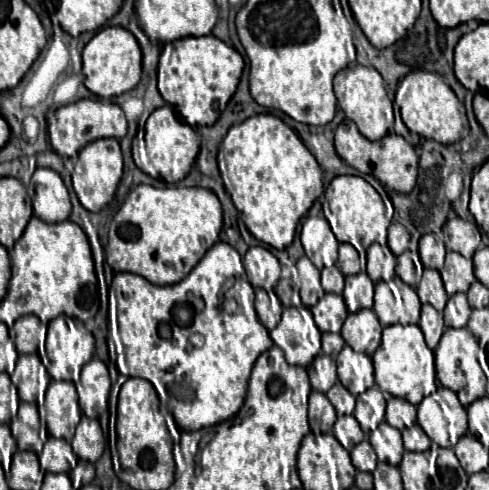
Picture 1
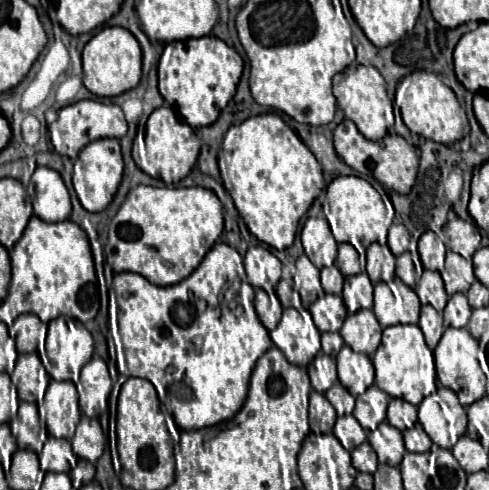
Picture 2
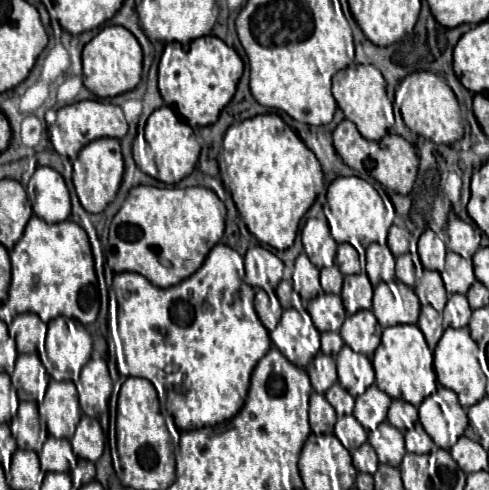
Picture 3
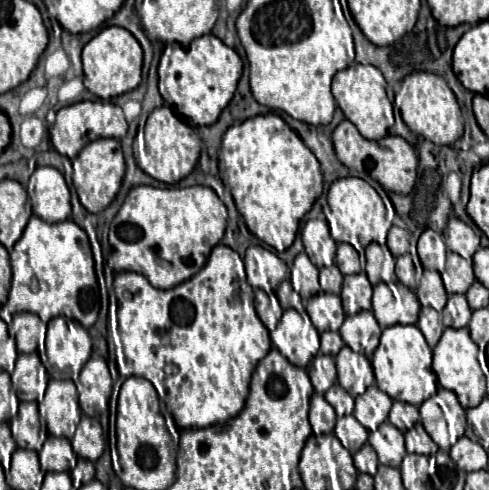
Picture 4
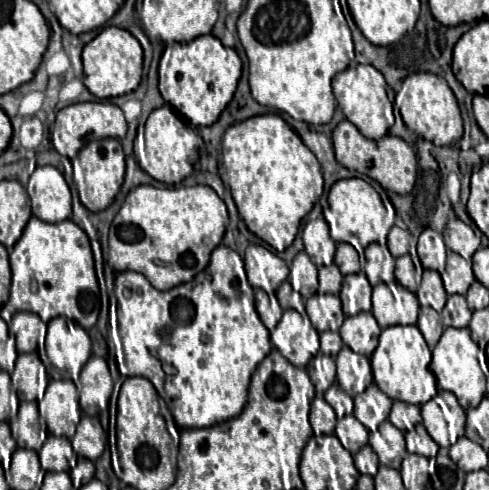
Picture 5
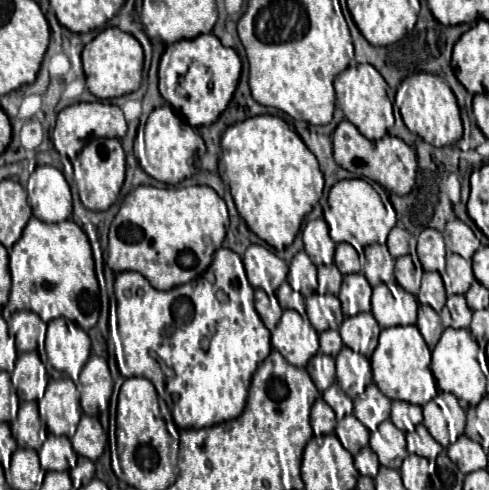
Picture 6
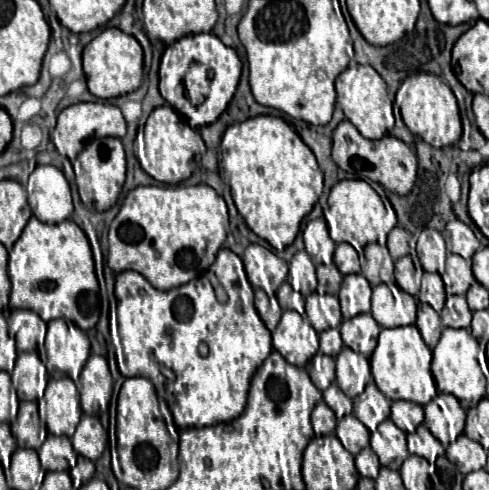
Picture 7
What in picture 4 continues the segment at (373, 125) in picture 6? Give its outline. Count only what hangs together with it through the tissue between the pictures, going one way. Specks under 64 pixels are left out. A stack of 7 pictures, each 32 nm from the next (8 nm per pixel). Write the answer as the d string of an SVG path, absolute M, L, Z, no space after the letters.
M352 62L348 68L340 70L332 78L332 94L344 112L344 116L360 130L360 134L368 140L380 140L388 134L388 129L394 125L395 118L392 102L386 94L386 80L382 72L374 66L364 66L358 62Z

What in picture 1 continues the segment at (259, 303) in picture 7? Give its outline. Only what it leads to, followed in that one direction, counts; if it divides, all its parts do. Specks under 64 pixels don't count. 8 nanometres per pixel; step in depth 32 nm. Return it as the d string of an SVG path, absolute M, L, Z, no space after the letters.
M264 288L256 290L256 312L260 322L272 330L280 322L283 306L274 292L264 292Z

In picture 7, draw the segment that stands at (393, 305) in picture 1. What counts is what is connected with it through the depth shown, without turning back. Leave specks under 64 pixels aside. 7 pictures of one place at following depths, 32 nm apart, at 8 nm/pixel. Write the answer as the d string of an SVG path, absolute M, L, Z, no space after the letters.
M378 284L372 290L372 316L382 328L414 324L416 298L400 288L388 288L388 284Z

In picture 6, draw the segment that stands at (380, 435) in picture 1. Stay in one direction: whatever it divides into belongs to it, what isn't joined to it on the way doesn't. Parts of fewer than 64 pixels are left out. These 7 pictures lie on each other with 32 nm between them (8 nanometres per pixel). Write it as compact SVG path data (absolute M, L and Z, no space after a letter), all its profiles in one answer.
M390 420L382 422L376 432L370 434L370 448L378 454L380 464L398 470L402 460L408 456L404 432L400 432Z

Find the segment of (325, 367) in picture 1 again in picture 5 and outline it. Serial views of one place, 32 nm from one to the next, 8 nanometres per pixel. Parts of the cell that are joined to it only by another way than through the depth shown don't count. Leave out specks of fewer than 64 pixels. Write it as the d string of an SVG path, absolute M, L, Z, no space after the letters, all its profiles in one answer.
M318 352L310 364L306 366L312 384L316 386L316 394L322 396L334 382L336 382L336 366L334 366L334 358L326 356L322 352Z

